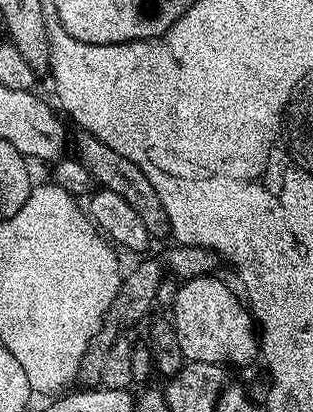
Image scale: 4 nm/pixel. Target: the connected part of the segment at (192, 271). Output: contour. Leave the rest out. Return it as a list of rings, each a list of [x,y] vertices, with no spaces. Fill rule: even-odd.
[[[172,245],[172,248],[164,255],[164,267],[156,259],[144,259],[132,272],[123,276],[118,293],[110,305],[110,309],[103,312],[104,325],[100,332],[97,333],[94,342],[89,346],[84,360],[80,363],[79,382],[85,388],[92,389],[100,383],[102,377],[102,365],[104,364],[104,353],[108,350],[109,345],[118,338],[123,327],[132,327],[139,319],[147,320],[149,318],[148,310],[154,307],[154,300],[158,293],[158,285],[166,277],[166,272],[171,273],[177,280],[183,281],[193,279],[199,275],[211,275],[217,269],[218,256],[215,251],[205,247],[185,247],[183,245]]]

